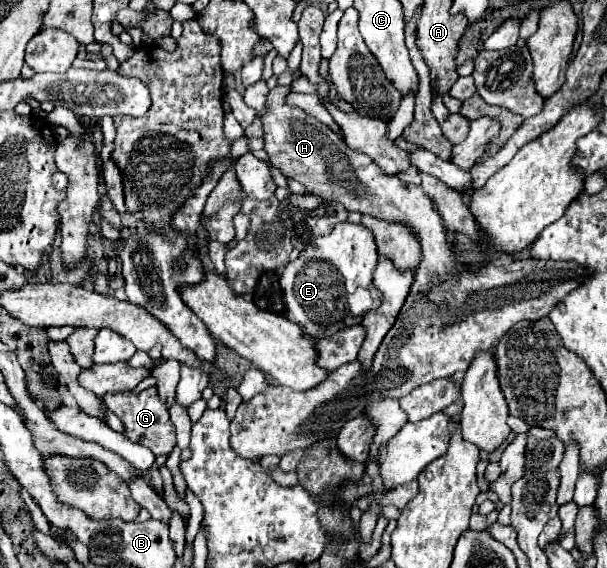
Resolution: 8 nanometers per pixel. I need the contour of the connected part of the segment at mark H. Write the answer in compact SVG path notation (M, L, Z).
M279 86L267 96L267 114L261 120L271 164L287 178L299 180L315 196L341 202L347 210L409 224L421 240L423 258L411 294L369 368L363 368L363 364L355 360L329 372L321 384L305 392L273 384L255 398L239 404L231 422L231 448L247 460L309 448L317 440L337 436L343 424L363 414L373 400L403 398L415 386L465 372L477 350L491 350L499 338L521 320L547 316L555 302L563 300L587 278L587 272L575 262L533 258L515 260L505 266L491 262L479 270L459 268L441 216L433 210L425 190L385 174L367 154L351 150L327 124L287 104L291 92L291 86Z

